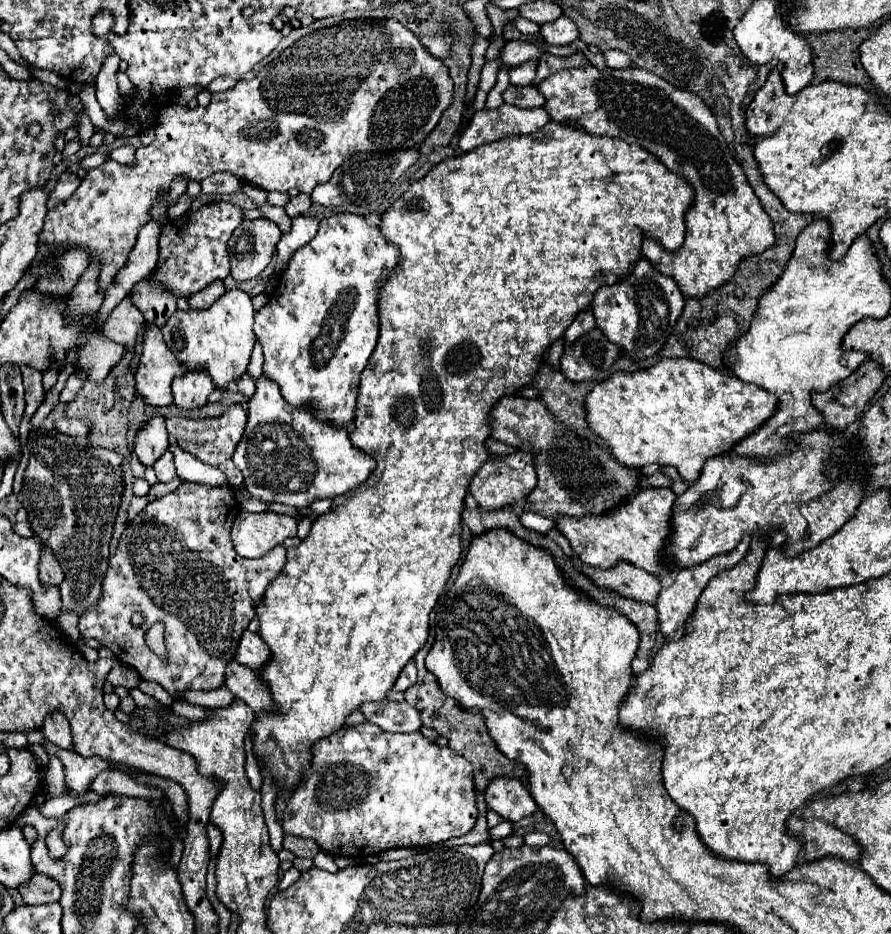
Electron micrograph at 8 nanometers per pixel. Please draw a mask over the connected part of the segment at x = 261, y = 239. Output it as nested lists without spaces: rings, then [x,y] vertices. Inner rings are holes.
[[[248,220],[228,242],[230,276],[238,282],[254,280],[270,264],[282,232],[272,220]]]

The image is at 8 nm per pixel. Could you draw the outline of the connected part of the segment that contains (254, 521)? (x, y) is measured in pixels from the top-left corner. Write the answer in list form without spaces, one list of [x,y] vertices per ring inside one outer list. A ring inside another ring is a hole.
[[[242,512],[232,526],[232,544],[242,558],[260,558],[292,536],[296,536],[296,518],[288,514]]]

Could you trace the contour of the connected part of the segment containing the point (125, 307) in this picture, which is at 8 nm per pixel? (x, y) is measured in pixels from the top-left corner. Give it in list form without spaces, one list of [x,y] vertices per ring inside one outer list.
[[[126,296],[108,316],[104,324],[104,332],[118,344],[124,344],[128,350],[134,350],[136,332],[142,326],[142,312],[132,304]]]

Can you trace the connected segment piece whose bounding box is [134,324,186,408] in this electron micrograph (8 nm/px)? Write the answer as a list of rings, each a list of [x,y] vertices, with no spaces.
[[[148,324],[142,356],[134,374],[138,394],[148,406],[172,406],[170,384],[176,376],[184,374],[184,364],[166,348],[160,328]]]

